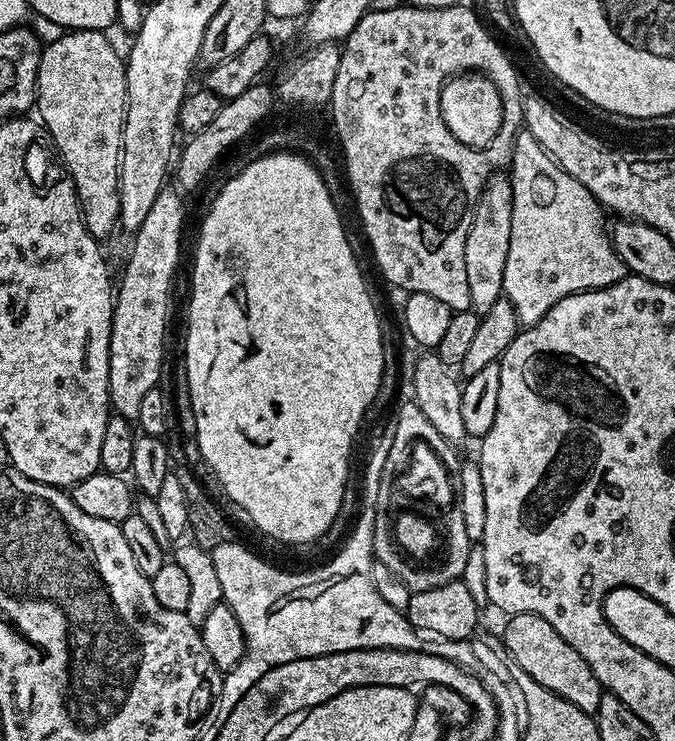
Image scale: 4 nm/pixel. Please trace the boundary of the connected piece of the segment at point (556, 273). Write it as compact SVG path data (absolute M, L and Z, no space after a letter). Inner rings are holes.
M527 130L516 135L510 179L514 214L510 222L510 250L506 254L504 296L514 306L521 325L538 323L554 305L562 302L562 298L579 292L593 292L596 288L608 288L624 279L626 269L622 258L614 250L606 224L604 228L606 212L600 201L592 197L582 182L570 178L566 170L559 168L551 154Z

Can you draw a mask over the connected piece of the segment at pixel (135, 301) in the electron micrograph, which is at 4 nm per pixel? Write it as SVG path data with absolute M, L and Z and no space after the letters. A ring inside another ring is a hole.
M165 190L154 198L154 206L146 213L146 222L131 237L132 253L124 273L118 276L118 287L114 292L112 306L112 329L108 351L108 402L111 411L135 421L142 407L144 395L161 383L160 371L164 368L164 339L168 336L168 311L172 308L172 279L180 264L180 235L184 232L185 197L176 190Z

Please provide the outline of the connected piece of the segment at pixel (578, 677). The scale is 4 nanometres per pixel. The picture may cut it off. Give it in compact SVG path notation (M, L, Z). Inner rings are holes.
M517 612L509 615L507 620L504 644L512 655L511 663L530 674L534 682L538 682L554 695L569 700L586 713L595 714L600 705L602 689L582 654L578 654L578 650L574 650L574 646L570 646L570 642L566 642L566 638L562 638L562 634L558 634L558 630L554 630L554 626L550 626L550 622L546 622L546 618L538 614Z

